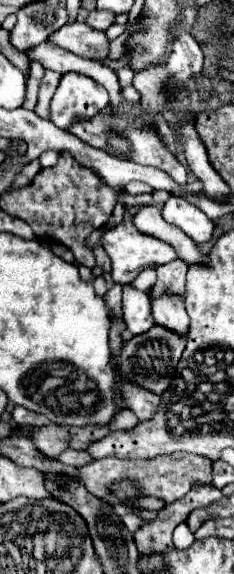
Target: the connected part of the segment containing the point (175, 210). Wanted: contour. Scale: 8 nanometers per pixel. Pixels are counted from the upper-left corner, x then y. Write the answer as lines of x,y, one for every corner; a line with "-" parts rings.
170,197
164,207
162,207
162,217
180,227
190,239
194,239
196,243
204,243
210,241
212,231
214,231
214,223
192,203
188,203
182,197

